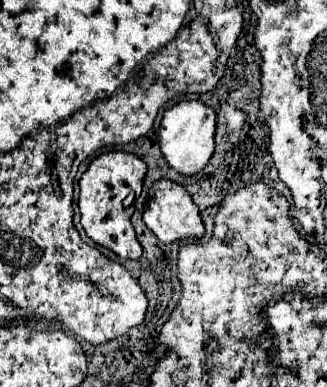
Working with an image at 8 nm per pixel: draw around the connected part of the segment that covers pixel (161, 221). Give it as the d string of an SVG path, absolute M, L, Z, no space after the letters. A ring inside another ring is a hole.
M158 180L150 192L146 210L144 210L144 224L156 234L156 238L164 244L172 244L184 238L200 238L204 234L204 224L198 212L198 206L192 202L190 194L176 182Z

